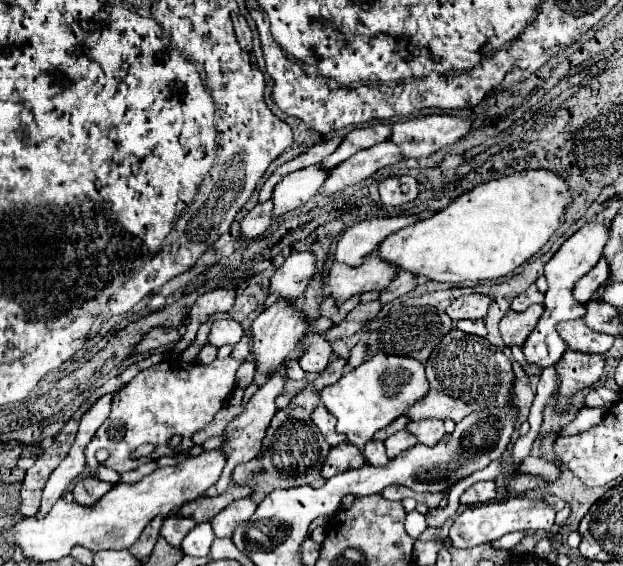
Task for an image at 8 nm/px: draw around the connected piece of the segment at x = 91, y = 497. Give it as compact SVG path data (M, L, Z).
M86 477L86 479L80 479L80 481L74 485L72 497L76 499L76 503L90 507L92 503L100 501L100 497L104 497L110 489L112 489L112 483L98 481L96 477Z

